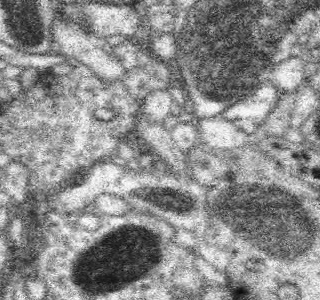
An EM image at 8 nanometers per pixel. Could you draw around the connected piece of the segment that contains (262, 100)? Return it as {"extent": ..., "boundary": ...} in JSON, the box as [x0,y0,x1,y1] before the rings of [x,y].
{"extent":[217,80,279,133],"boundary":[[[269,80],[258,86],[255,91],[248,94],[245,99],[233,103],[230,107],[218,113],[217,116],[231,121],[237,130],[247,133],[255,133],[255,129],[261,128],[263,121],[278,101],[279,92]]]}

